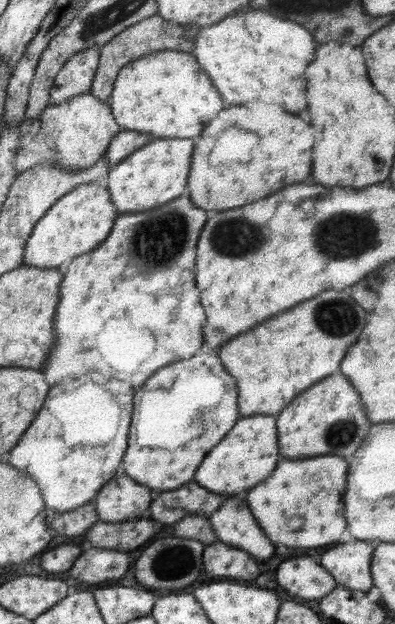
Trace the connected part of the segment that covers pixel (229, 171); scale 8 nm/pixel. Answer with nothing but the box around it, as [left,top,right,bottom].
[189,80,317,210]

